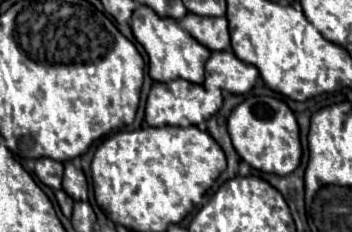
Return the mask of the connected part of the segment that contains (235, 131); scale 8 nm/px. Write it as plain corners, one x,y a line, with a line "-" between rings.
248,96
242,104
238,104
228,118
230,138
240,158
248,162
252,168
260,172
272,174
290,174
296,170
302,158
300,130
294,112
290,106
274,96

